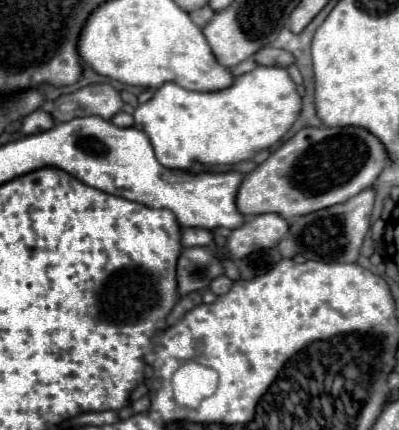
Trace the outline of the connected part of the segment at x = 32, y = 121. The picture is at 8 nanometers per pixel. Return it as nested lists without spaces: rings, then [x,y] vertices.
[[[36,109],[28,117],[24,117],[24,121],[22,121],[22,131],[26,135],[38,133],[38,131],[48,131],[50,127],[54,127],[54,119],[50,113],[46,113],[42,109]]]

